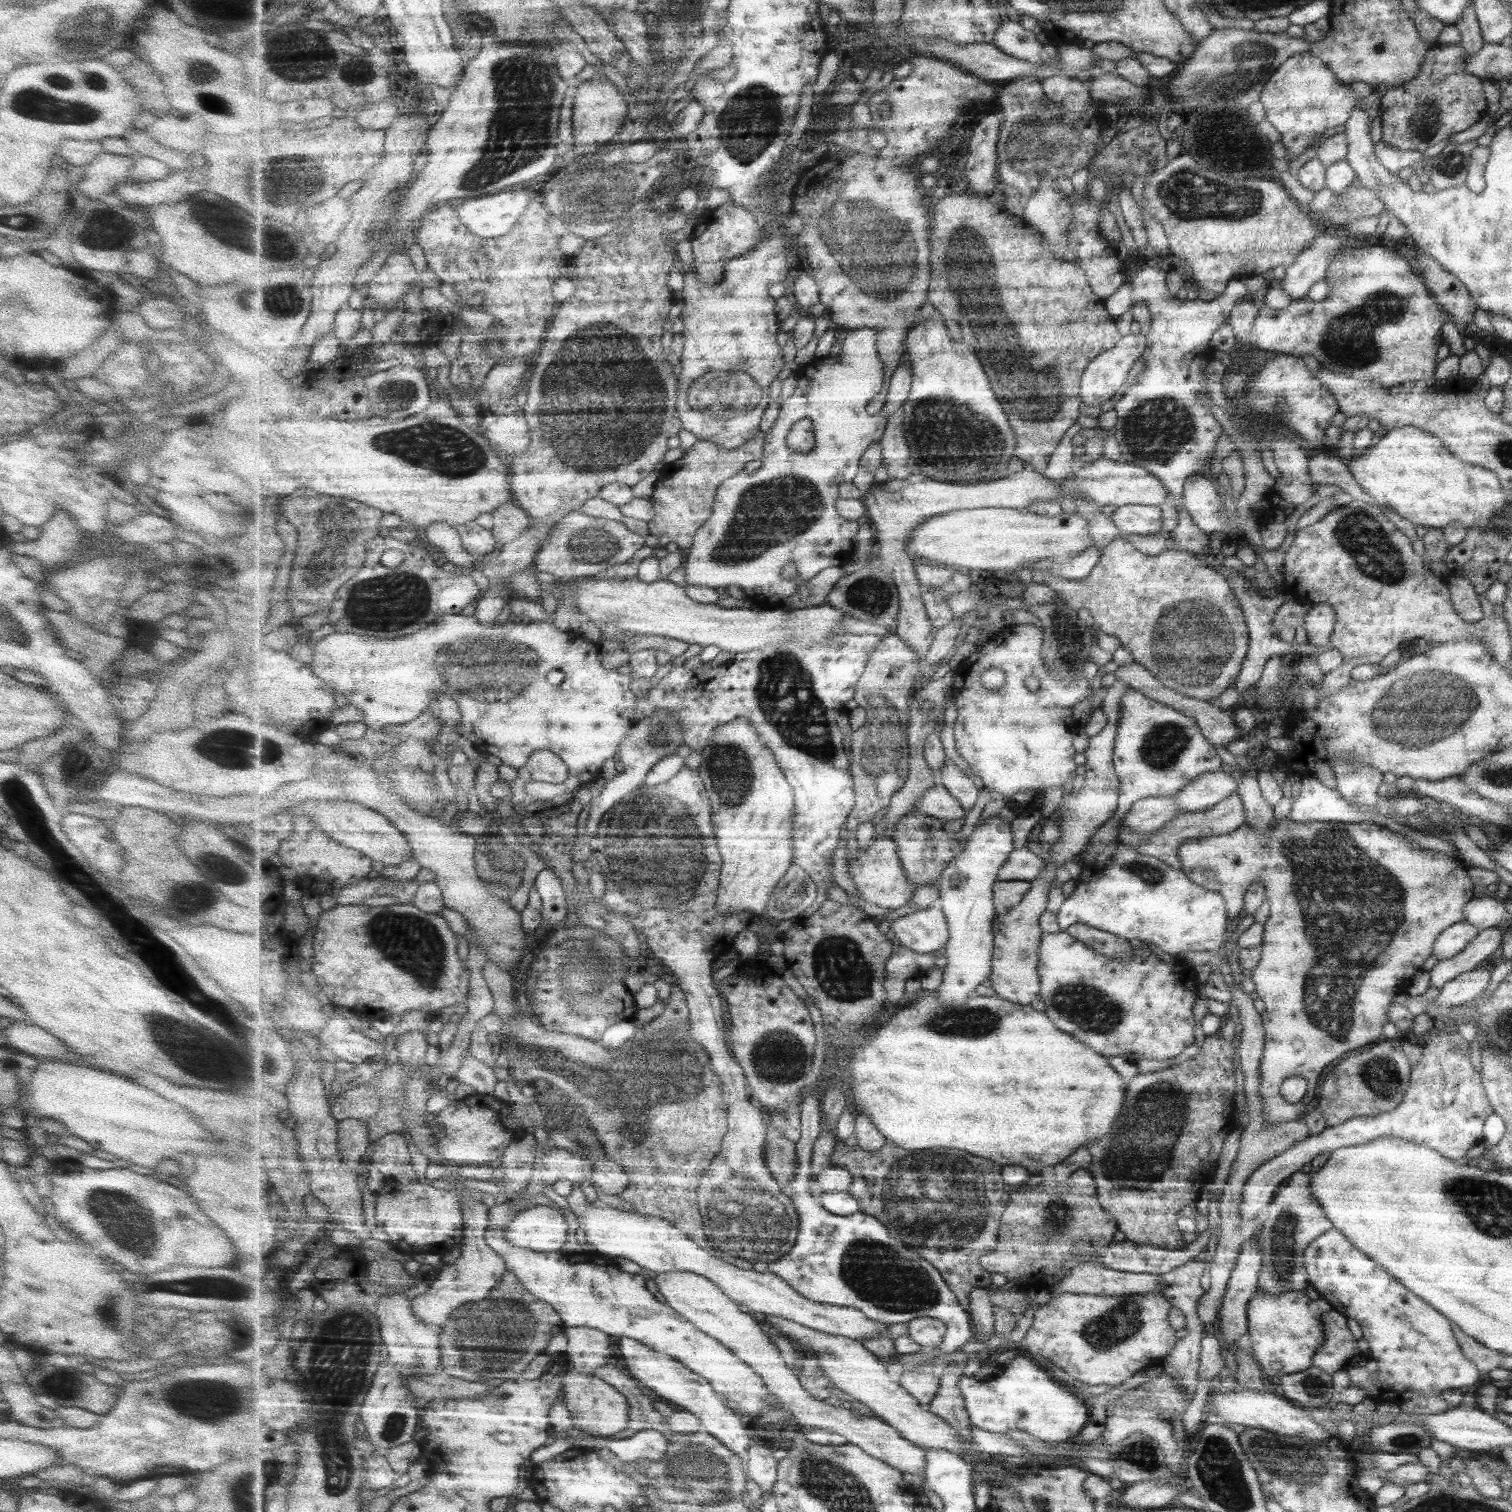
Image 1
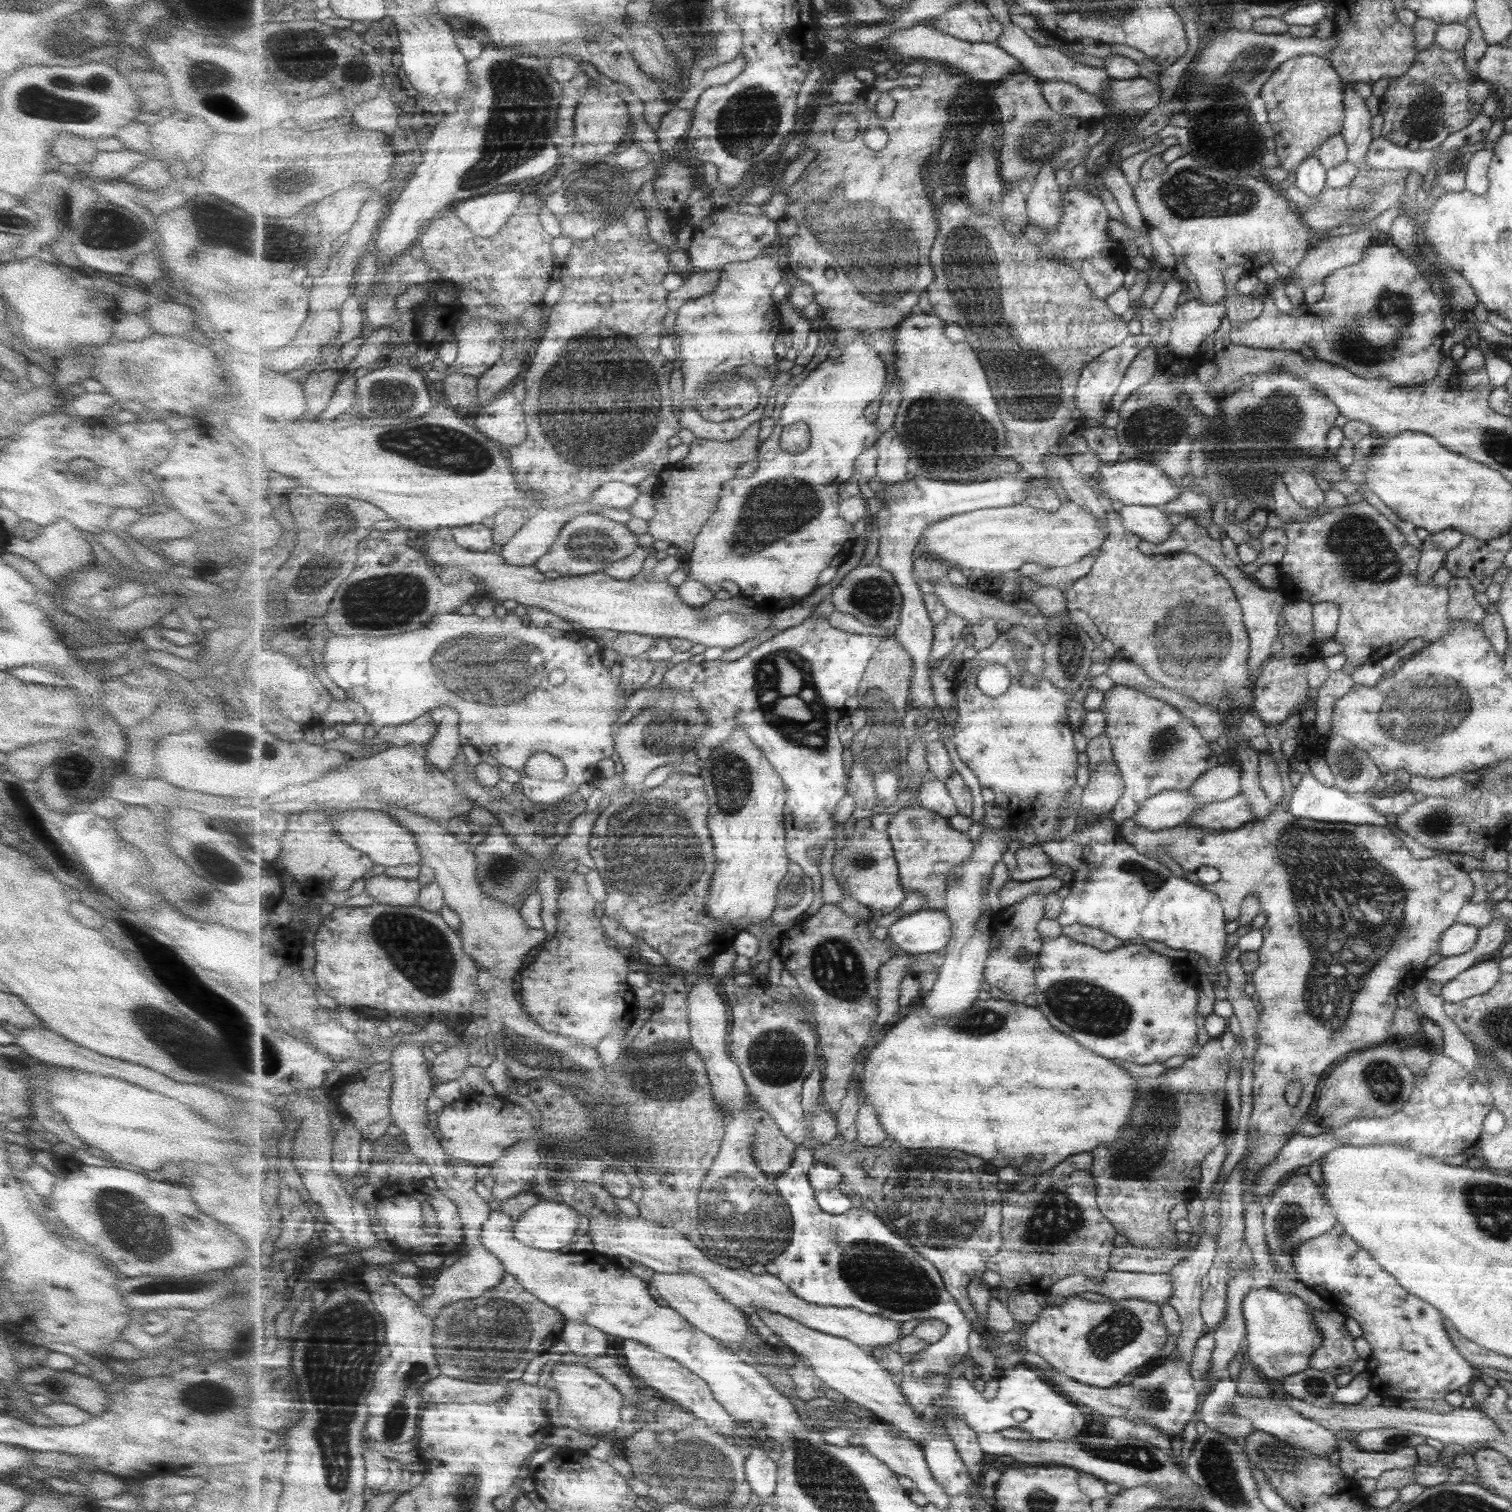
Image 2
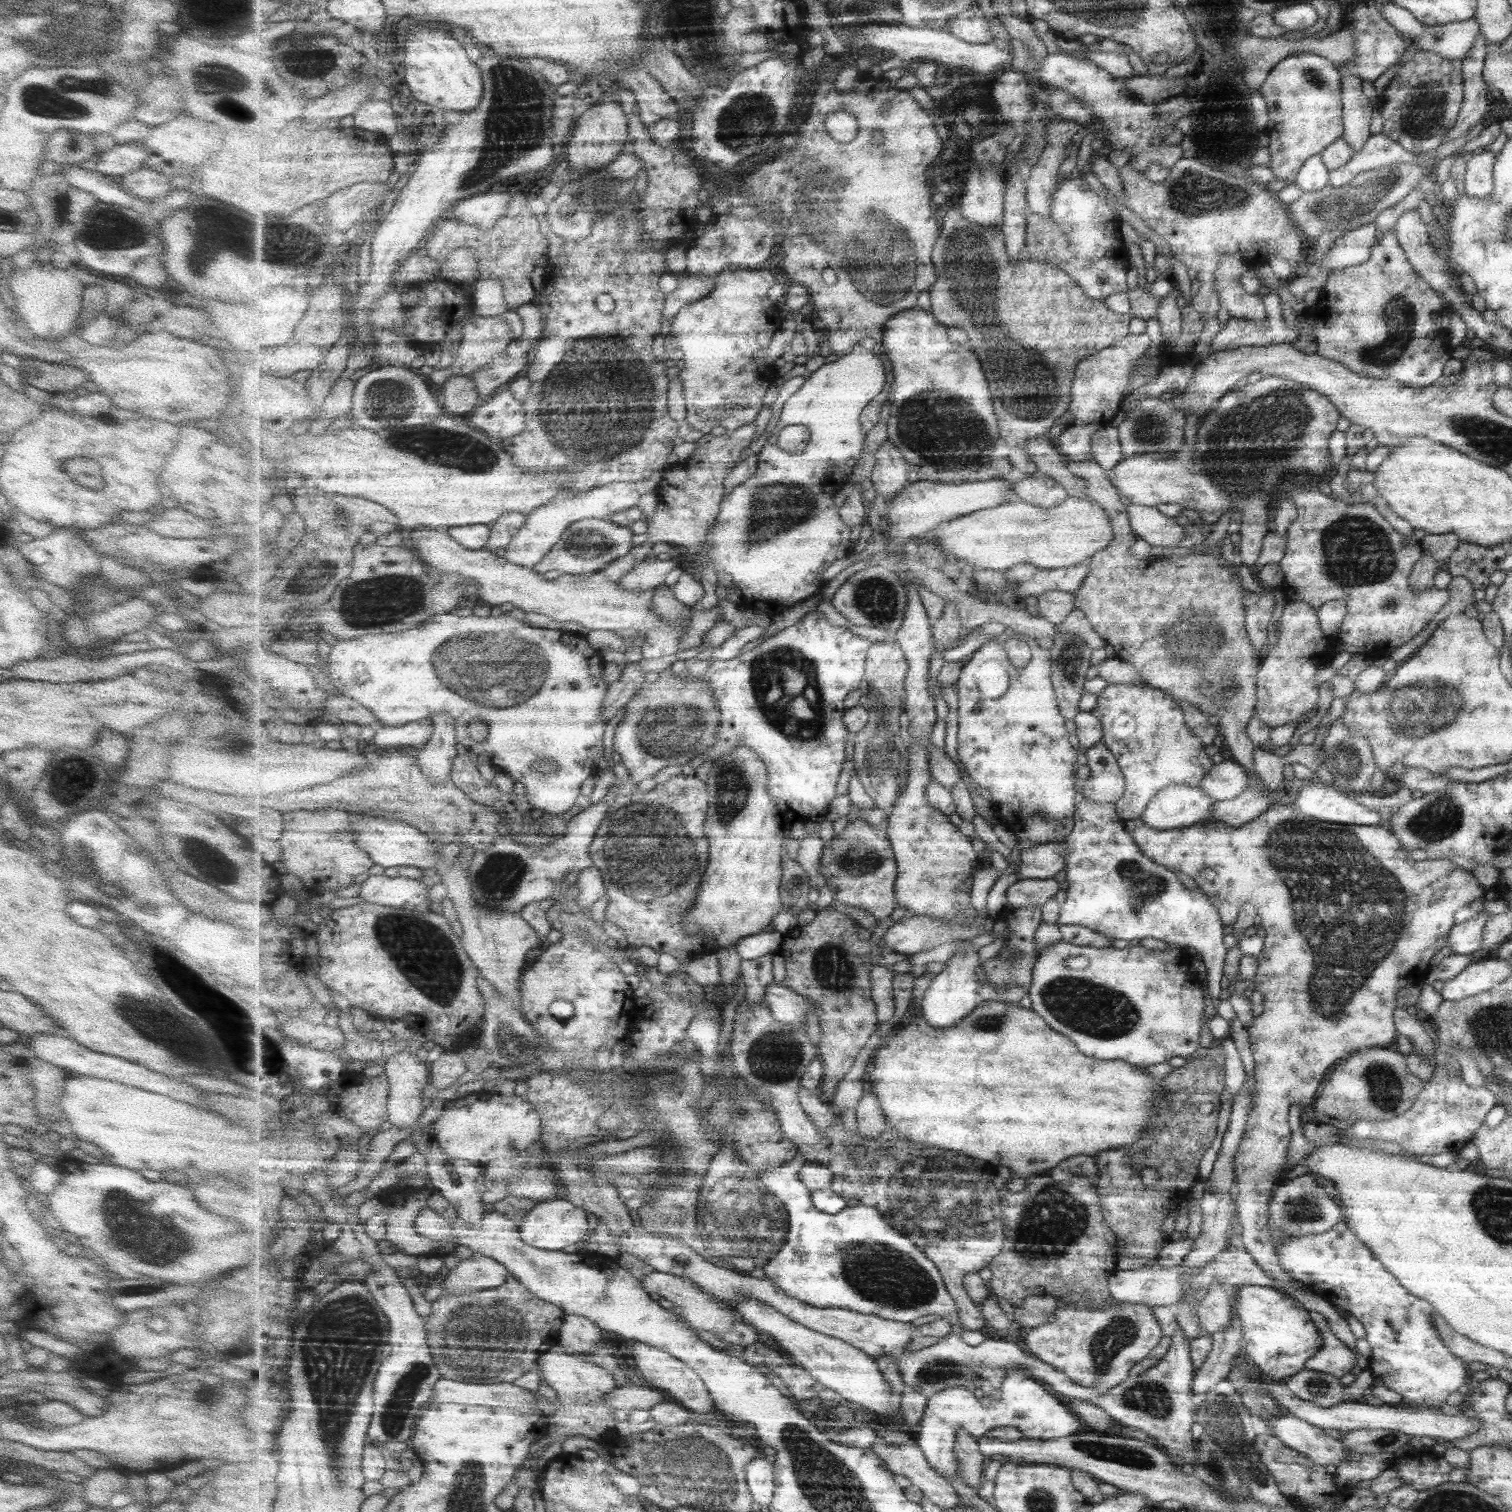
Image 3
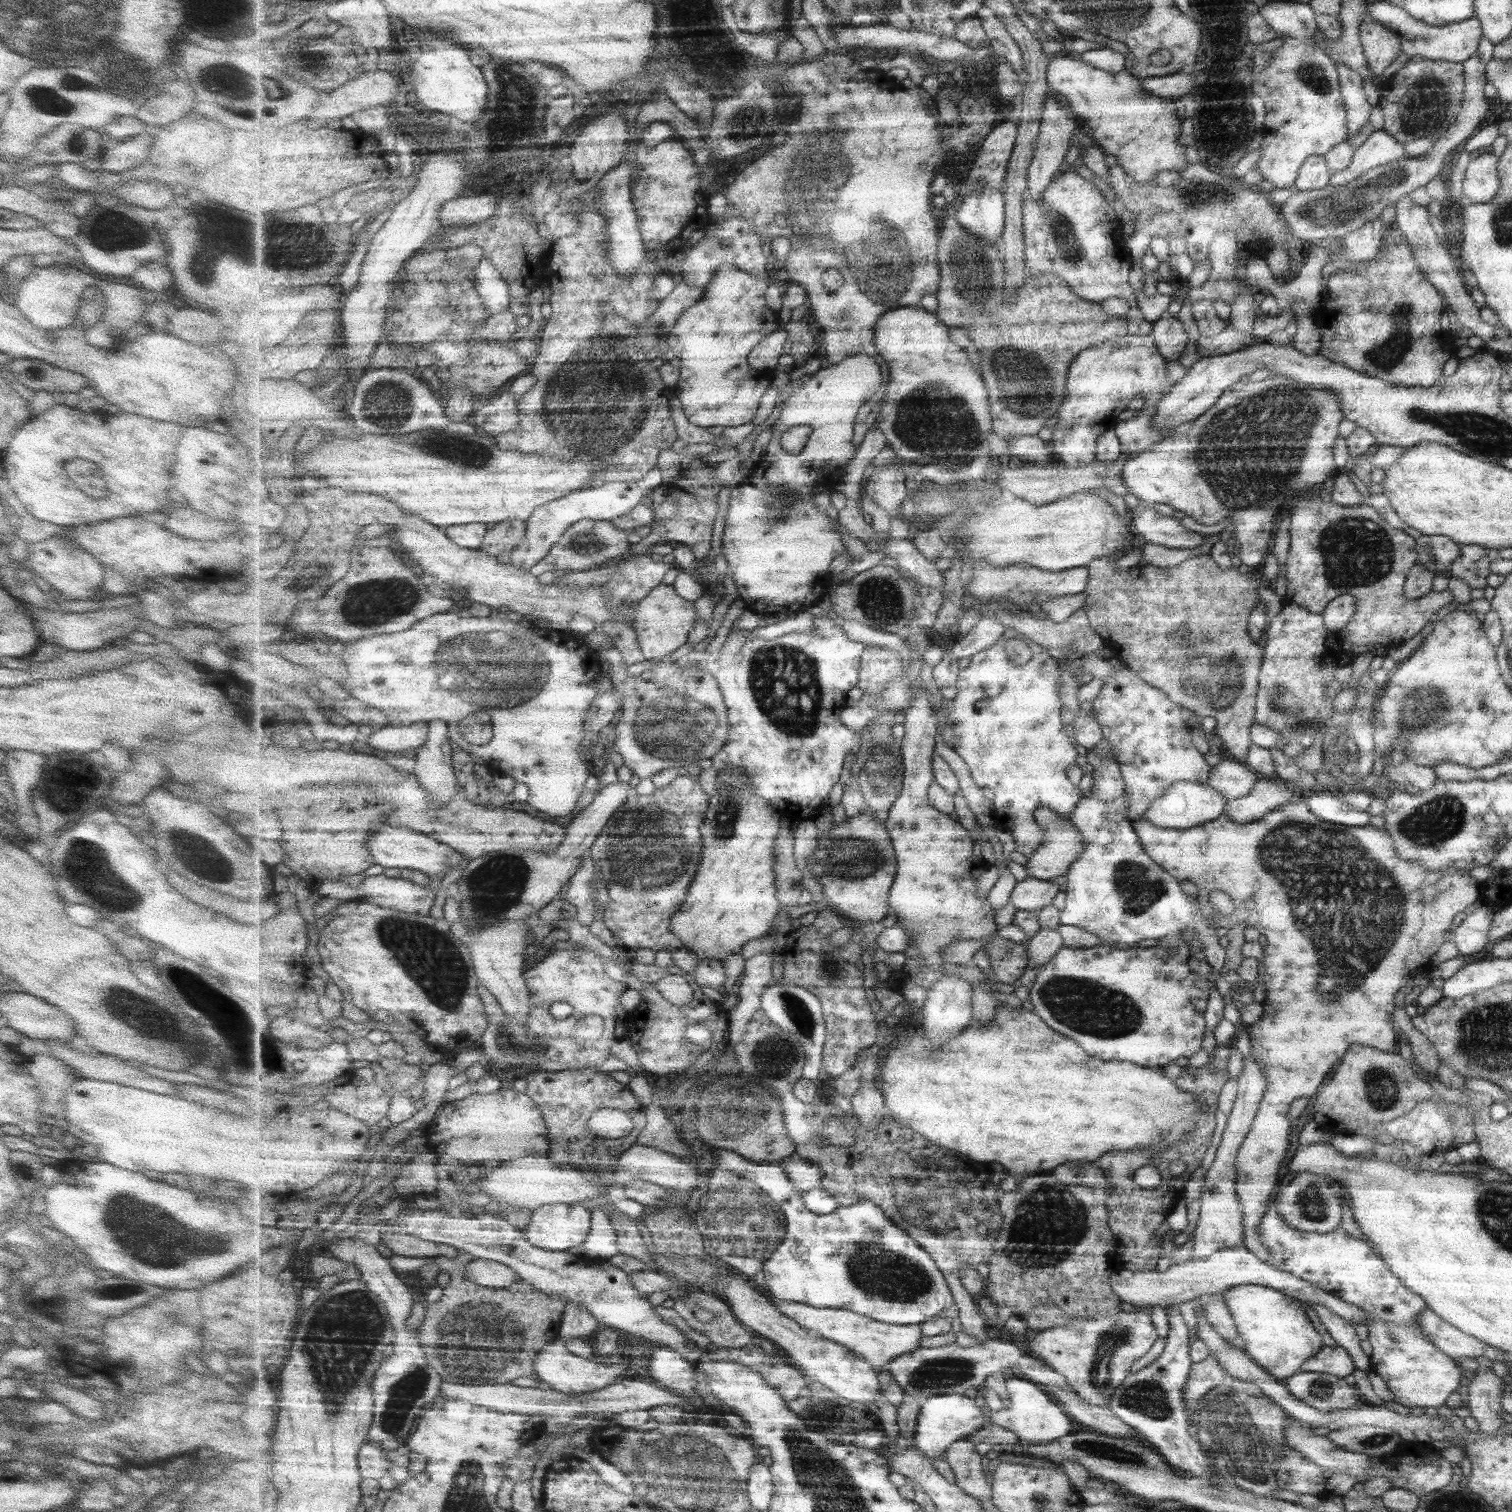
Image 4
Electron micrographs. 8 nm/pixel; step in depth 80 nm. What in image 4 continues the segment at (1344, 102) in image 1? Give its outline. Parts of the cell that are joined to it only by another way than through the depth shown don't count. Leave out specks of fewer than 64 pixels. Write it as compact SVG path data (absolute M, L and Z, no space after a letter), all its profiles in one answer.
M1271 2L1259 8L1258 13L1276 37L1281 38L1281 46L1273 52L1266 65L1261 67L1258 77L1251 81L1252 96L1259 96L1265 108L1261 128L1264 133L1258 148L1259 159L1255 162L1254 169L1273 189L1288 189L1293 187L1294 177L1303 159L1311 155L1322 156L1332 146L1347 139L1345 107L1340 97L1334 63L1325 55L1319 43L1313 42L1313 34L1317 30L1314 10L1303 3Z

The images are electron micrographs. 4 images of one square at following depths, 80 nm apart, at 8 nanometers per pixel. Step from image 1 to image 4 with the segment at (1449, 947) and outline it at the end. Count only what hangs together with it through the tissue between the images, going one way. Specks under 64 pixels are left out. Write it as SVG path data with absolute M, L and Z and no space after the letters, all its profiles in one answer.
M1482 906L1462 918L1450 939L1460 955L1479 952L1486 946L1487 929L1493 914L1493 910Z

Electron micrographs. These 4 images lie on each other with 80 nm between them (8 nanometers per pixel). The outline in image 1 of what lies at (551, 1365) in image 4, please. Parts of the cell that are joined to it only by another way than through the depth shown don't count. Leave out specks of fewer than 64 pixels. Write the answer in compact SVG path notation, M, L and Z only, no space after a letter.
M575 1370L565 1372L567 1374L561 1400L570 1412L573 1427L593 1434L593 1437L617 1438L617 1434L624 1431L631 1420L628 1398L611 1384L607 1384L594 1376L579 1374Z

